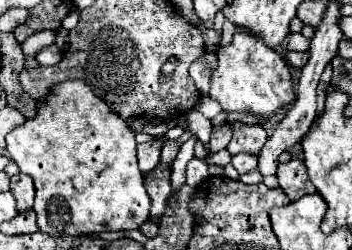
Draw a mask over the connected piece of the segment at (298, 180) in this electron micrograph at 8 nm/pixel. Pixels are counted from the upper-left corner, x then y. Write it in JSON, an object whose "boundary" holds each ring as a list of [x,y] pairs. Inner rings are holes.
{"boundary":[[[292,159],[284,165],[278,165],[276,177],[278,177],[278,183],[290,201],[298,201],[302,195],[316,193],[316,189],[310,183],[306,165],[300,159]]]}

